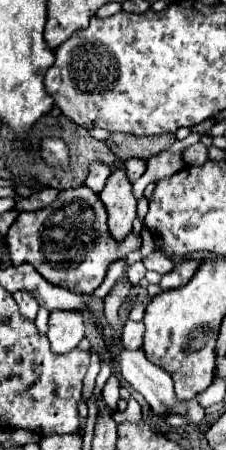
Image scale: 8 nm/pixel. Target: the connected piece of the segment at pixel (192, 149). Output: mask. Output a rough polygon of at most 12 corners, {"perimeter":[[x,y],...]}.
{"perimeter":[[201,142],[183,150],[187,166],[201,166],[207,160],[207,148]]}

